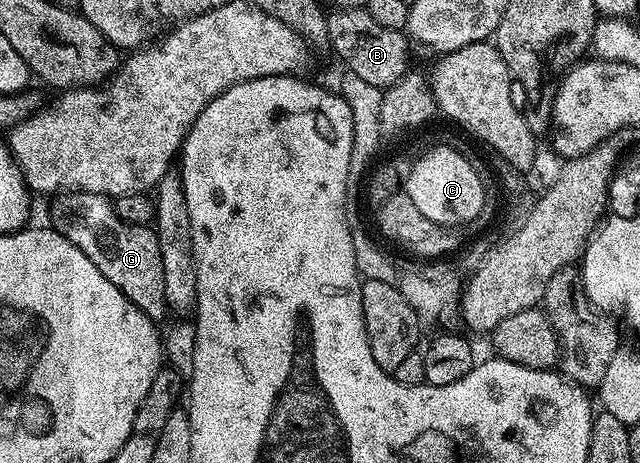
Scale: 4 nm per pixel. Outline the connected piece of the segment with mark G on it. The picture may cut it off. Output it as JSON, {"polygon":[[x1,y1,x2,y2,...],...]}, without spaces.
{"polygon":[[66,192,58,195,53,204,52,227,66,238,135,306,161,322,167,316,167,305,163,294,163,262,159,258,159,242,156,231,149,226,125,224,113,209,110,197,94,192]]}

